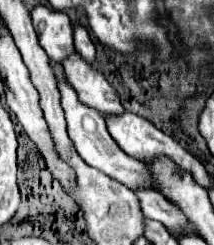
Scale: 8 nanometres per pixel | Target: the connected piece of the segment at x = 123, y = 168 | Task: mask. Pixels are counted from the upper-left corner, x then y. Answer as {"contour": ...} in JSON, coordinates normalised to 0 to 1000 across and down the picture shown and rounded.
{"contour":[[[266,327],[266,359],[285,384],[285,433],[304,449],[304,490],[313,490],[313,531],[322,531],[322,563],[350,588],[350,612],[369,620],[369,637],[435,686],[491,702],[500,718],[556,735],[565,751],[603,759],[603,767],[715,767],[696,751],[696,702],[678,694],[678,669],[593,637],[547,580],[509,555],[500,522],[491,522],[491,490],[472,473],[472,457],[397,433],[369,416],[360,376],[341,367],[341,351],[313,327]]]}

